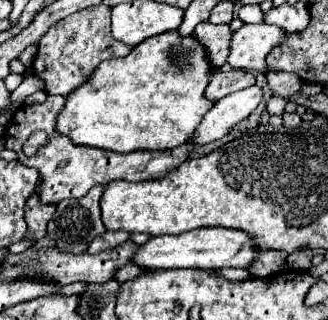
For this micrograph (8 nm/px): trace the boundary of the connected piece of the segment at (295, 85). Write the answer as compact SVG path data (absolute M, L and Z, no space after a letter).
M273 72L266 74L266 79L274 95L288 99L301 90L303 81L297 75L289 72Z

